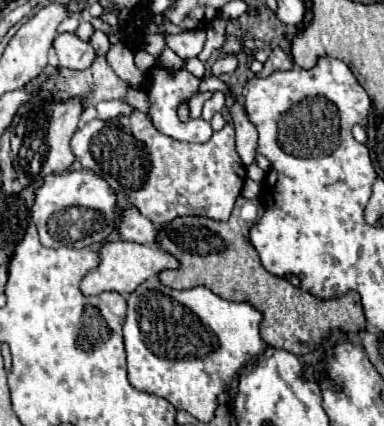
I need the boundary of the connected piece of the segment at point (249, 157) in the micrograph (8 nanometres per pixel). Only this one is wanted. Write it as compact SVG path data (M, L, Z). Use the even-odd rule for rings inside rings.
M236 103L230 111L232 119L234 119L234 129L236 129L236 151L242 159L242 163L248 167L250 163L254 163L256 157L256 149L258 149L258 131L256 127L248 121L246 111Z

